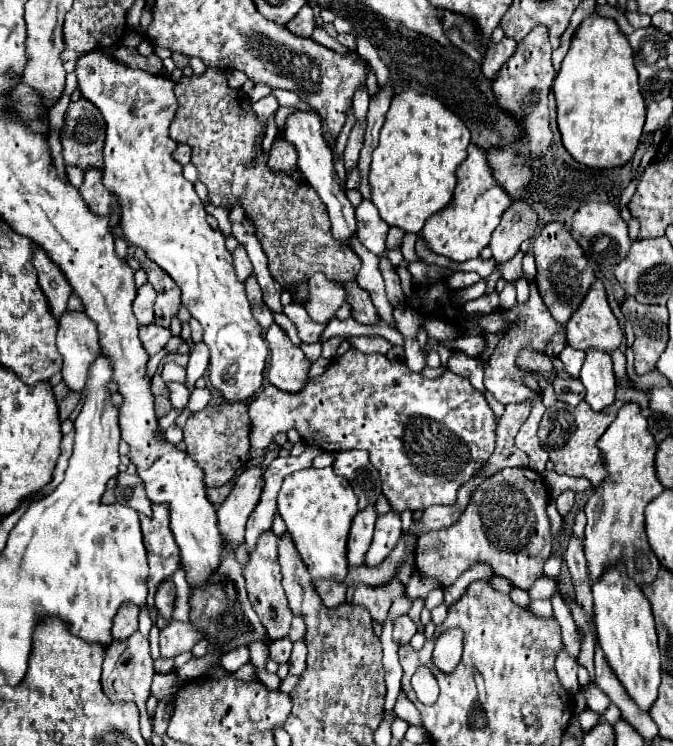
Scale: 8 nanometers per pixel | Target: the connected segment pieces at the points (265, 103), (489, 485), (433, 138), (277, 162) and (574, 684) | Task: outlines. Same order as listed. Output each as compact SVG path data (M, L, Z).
M267 95L265 99L253 103L253 111L255 111L255 115L257 115L257 119L259 119L259 123L263 127L269 125L269 117L275 115L277 109L279 109L279 103L277 103L277 99L273 95Z
M501 469L499 473L487 477L473 493L467 509L461 513L459 521L451 527L437 531L423 531L415 547L415 565L419 573L427 577L437 577L445 587L455 583L457 577L473 567L475 563L489 563L499 577L507 577L515 587L529 589L531 583L543 571L543 563L551 555L551 523L545 513L549 503L547 487L543 485L541 473L533 469Z
M413 89L393 97L387 111L379 145L373 151L369 183L371 201L383 221L403 231L419 233L425 221L453 199L455 169L467 157L471 133L465 123L439 99Z
M279 135L273 143L273 149L269 153L269 161L267 161L267 167L273 171L273 173L283 173L283 175L289 175L291 179L295 179L297 183L307 183L303 173L299 171L297 167L297 149L293 143L289 143L283 135Z
M565 651L557 653L555 669L561 685L563 685L563 688L566 691L569 691L571 695L577 695L575 691L579 691L579 681L577 676L578 668L579 663L577 662L577 659L569 657Z

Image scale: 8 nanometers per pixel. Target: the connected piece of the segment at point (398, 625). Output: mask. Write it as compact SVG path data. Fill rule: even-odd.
M401 615L395 619L395 625L393 625L393 639L397 645L405 645L411 641L411 637L417 633L417 627L415 623L407 617L407 615Z

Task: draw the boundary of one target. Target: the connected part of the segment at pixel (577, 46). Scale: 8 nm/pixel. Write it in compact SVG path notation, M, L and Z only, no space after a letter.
M597 13L583 19L573 35L569 53L565 55L561 69L553 81L553 93L557 99L557 125L563 137L563 145L575 161L595 169L609 169L619 167L633 157L643 137L645 99L639 91L639 77L633 63L631 45L621 33L615 19L601 17Z

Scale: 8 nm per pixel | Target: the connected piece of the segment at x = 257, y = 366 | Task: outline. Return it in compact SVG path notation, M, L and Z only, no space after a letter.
M103 51L83 53L75 63L75 75L79 91L87 101L91 101L103 115L107 123L105 139L105 165L103 165L103 185L109 193L119 199L121 205L121 231L125 239L141 247L151 261L171 275L171 279L181 287L181 301L189 313L201 323L205 331L205 345L211 351L209 379L215 389L223 393L229 401L245 401L253 397L263 381L263 369L267 361L267 345L261 335L261 327L251 313L251 305L245 297L245 287L237 279L233 269L233 257L225 247L225 235L219 229L211 229L207 223L207 211L195 193L193 183L183 177L183 165L175 161L173 153L177 141L169 137L169 125L177 113L177 97L173 93L173 81L163 75L153 75L141 69L127 67Z

